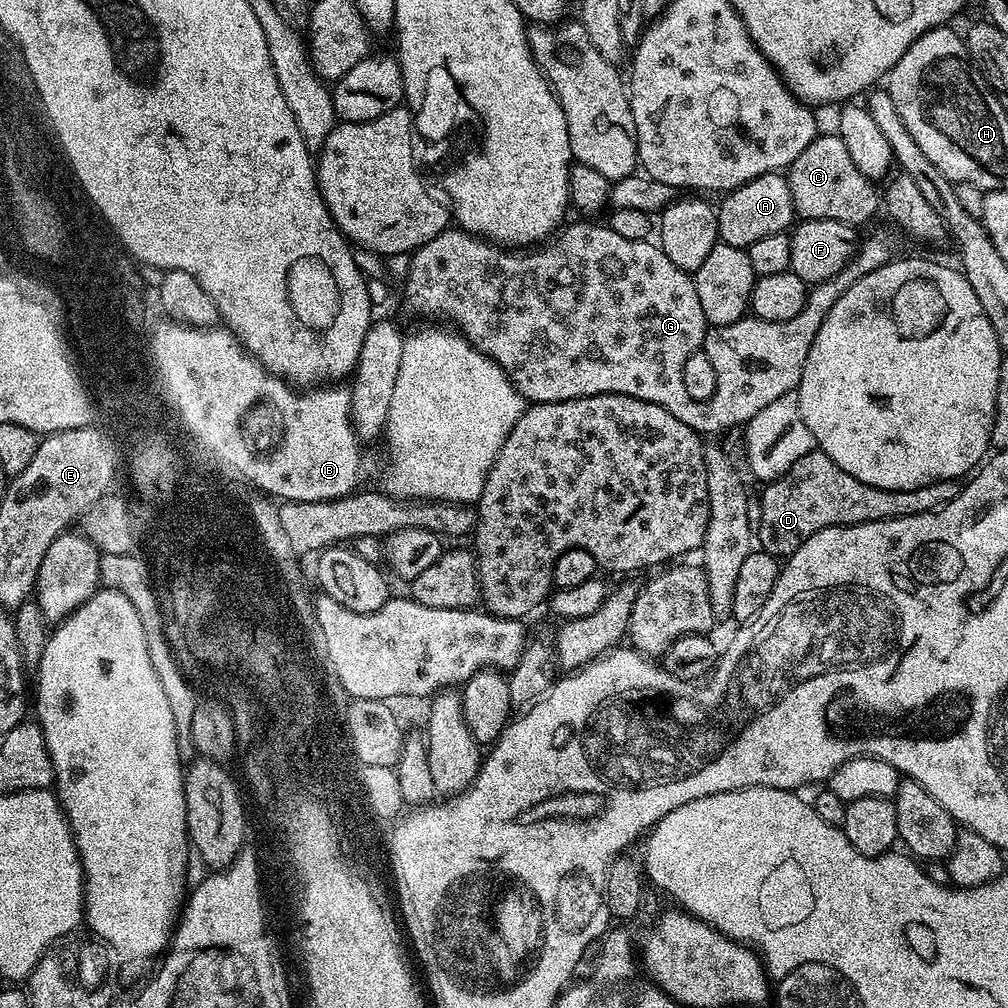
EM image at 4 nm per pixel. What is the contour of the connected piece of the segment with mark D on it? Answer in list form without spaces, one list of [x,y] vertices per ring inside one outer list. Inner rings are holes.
[[[808,450],[805,451],[802,458],[798,458],[798,462],[794,462],[794,466],[790,466],[790,470],[786,470],[786,474],[781,476],[775,482],[768,482],[763,485],[764,493],[760,496],[760,516],[758,512],[758,544],[763,551],[770,553],[774,557],[787,558],[798,550],[798,546],[802,546],[802,542],[806,542],[806,538],[810,538],[818,530],[823,528],[837,528],[843,524],[865,524],[866,522],[882,522],[883,520],[893,520],[894,518],[906,518],[904,514],[904,494],[906,490],[882,490],[878,486],[870,486],[866,482],[858,482],[858,478],[854,478],[854,474],[846,474],[846,470],[842,470],[842,466],[838,466],[838,462],[834,462],[822,451]]]

